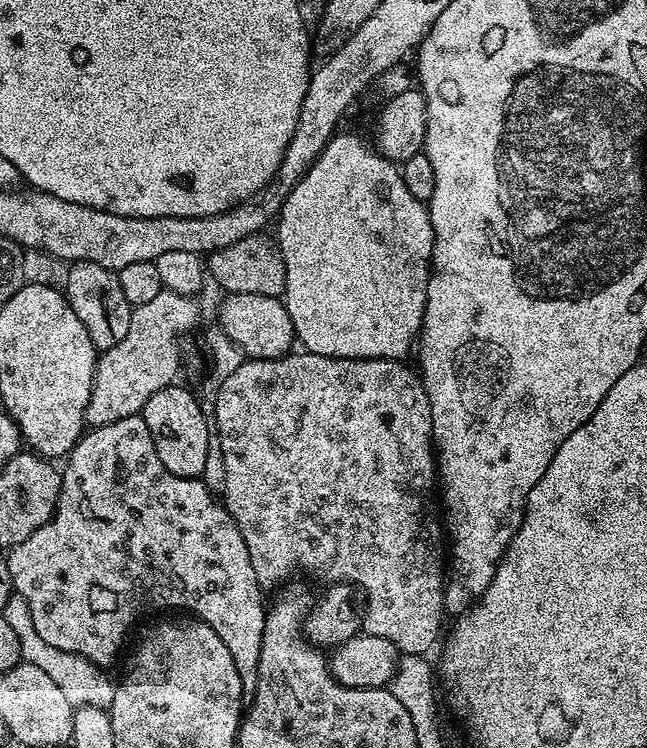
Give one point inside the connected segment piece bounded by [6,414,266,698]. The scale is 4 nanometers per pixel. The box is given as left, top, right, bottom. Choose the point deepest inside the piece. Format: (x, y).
(128, 537)

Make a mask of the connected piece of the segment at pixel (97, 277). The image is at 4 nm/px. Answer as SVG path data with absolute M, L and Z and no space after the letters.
M78 260L71 265L68 277L62 283L62 291L68 297L68 304L78 314L82 326L90 334L94 346L98 350L105 350L118 346L122 338L130 330L132 304L126 302L126 294L122 294L122 282L117 273L110 271L106 266L98 266L98 262Z

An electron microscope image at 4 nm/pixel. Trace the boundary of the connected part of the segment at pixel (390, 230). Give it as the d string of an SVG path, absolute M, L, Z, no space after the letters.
M344 132L333 136L332 141L322 150L322 154L318 159L313 160L308 172L301 178L294 186L294 190L290 190L290 194L286 198L286 202L280 208L280 215L278 223L275 225L276 232L274 231L274 239L280 245L280 253L286 262L286 290L282 297L282 301L286 310L289 311L290 321L293 322L293 330L295 332L295 339L302 345L303 351L313 352L314 354L322 354L323 356L333 356L334 358L350 358L351 360L400 360L408 351L413 351L414 345L417 343L420 330L424 326L424 311L426 310L426 294L428 293L428 279L432 276L432 251L434 250L434 242L436 235L432 229L430 222L430 214L426 207L425 201L414 198L414 194L410 194L410 190L404 181L404 173L393 161L387 160L379 150L377 150L371 143L368 144L356 132Z

